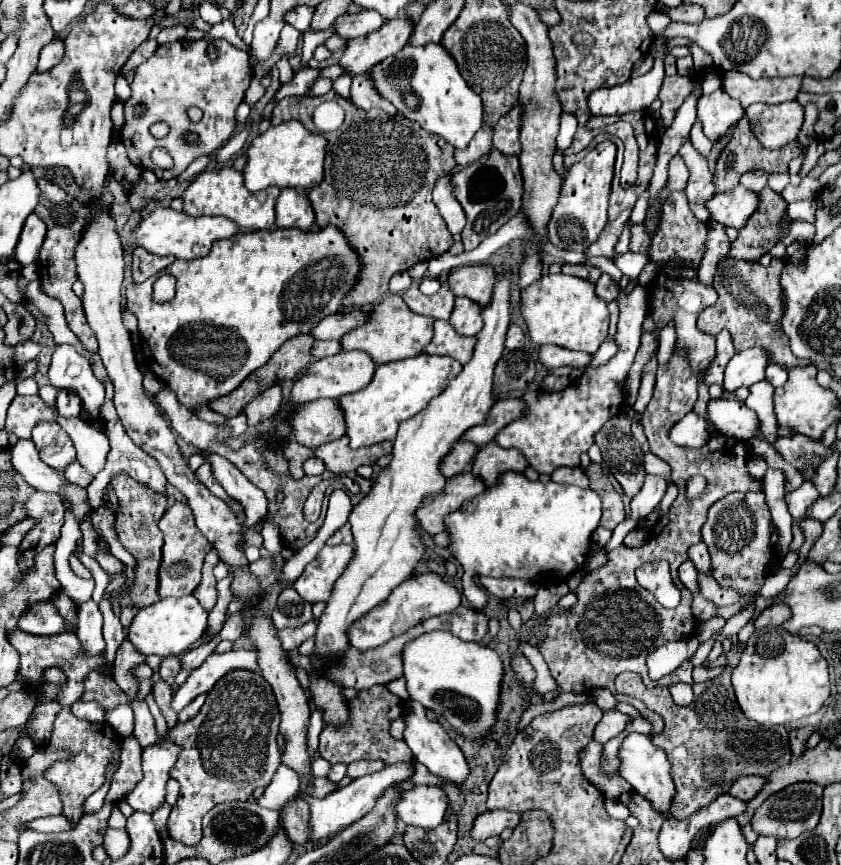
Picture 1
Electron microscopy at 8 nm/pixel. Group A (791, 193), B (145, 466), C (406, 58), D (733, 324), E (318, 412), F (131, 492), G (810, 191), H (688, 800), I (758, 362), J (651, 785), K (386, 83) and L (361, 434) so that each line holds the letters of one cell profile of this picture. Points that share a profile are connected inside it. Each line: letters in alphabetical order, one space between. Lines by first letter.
A G
B
C K
D
E
F
H
I
J
L

